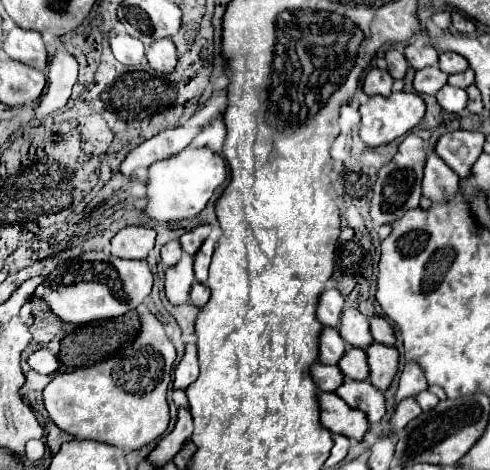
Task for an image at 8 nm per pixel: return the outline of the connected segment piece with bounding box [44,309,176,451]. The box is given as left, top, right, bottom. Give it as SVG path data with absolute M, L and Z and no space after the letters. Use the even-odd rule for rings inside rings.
M138 309L138 337L114 357L86 369L56 375L44 389L44 407L50 419L76 439L94 439L124 451L140 449L162 437L170 425L166 391L176 359L164 325L148 311Z

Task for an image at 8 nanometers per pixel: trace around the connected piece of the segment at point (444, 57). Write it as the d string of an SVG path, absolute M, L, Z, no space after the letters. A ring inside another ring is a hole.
M446 51L446 53L440 53L440 61L438 61L438 67L452 75L452 73L462 73L464 69L468 69L468 61L458 55L458 53L452 53L452 51Z

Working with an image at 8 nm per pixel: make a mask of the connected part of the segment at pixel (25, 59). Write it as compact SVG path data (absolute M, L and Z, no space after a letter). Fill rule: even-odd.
M14 27L4 43L2 43L4 51L20 61L20 63L26 63L34 69L40 69L40 71L46 71L48 69L48 57L46 57L46 45L42 41L42 35L38 31L28 31L28 29L22 29L22 27Z

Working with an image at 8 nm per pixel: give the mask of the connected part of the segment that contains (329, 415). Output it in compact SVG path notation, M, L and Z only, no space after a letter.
M318 393L320 405L320 423L332 433L342 433L350 439L360 441L368 429L368 419L362 411L352 409L336 393Z

